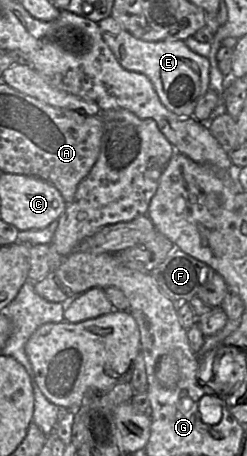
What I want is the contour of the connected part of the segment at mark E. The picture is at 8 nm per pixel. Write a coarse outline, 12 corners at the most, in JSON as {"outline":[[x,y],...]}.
{"outline":[[98,22],[120,65],[144,74],[162,104],[192,117],[210,60],[183,40],[145,41]]}

